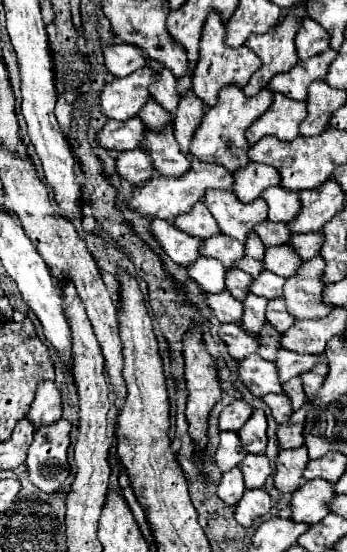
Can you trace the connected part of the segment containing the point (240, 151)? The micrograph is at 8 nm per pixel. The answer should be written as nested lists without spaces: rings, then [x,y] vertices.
[[[222,87],[218,95],[218,103],[212,109],[206,109],[202,123],[194,133],[190,145],[192,155],[208,163],[224,165],[230,171],[238,171],[238,167],[246,167],[246,163],[252,163],[252,159],[248,157],[248,149],[252,145],[246,143],[246,127],[250,127],[250,123],[254,123],[254,119],[258,119],[258,115],[266,111],[272,99],[274,99],[274,91],[270,91],[268,87],[264,87],[254,97],[246,97],[242,87]]]

